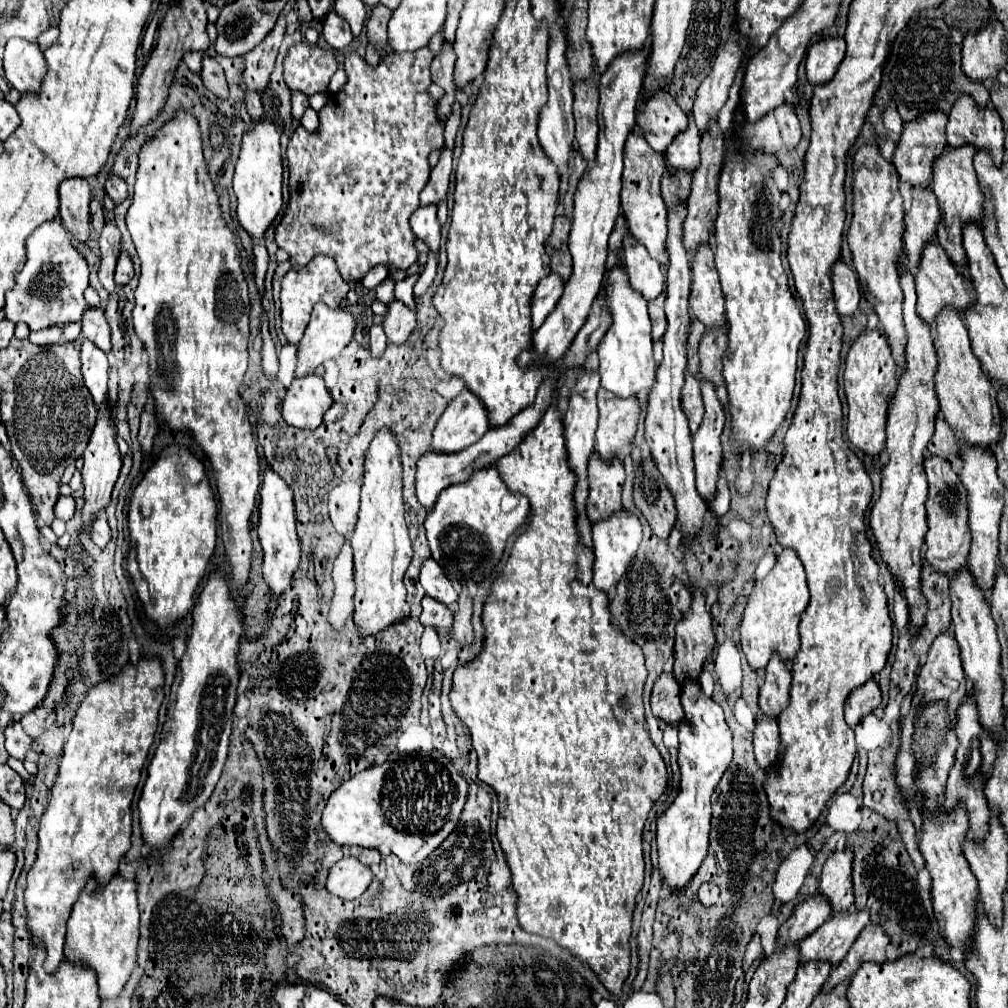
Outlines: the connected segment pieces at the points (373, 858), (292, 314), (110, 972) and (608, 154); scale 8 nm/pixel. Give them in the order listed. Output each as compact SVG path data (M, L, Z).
M351 847L349 849L349 853L351 853L351 857L355 857L355 859L359 859L363 865L377 865L379 863L379 851L375 851L375 849L363 849L363 847Z
M327 255L313 257L305 267L293 267L283 277L283 283L281 283L281 329L283 329L283 335L287 337L287 341L293 345L297 345L301 341L303 331L309 323L309 313L315 303L323 301L335 309L345 301L349 289L351 289L349 283L343 277L339 277L335 261Z
M115 873L105 887L99 887L95 879L89 879L85 889L79 893L77 903L73 905L73 913L67 921L65 957L75 963L85 963L99 973L101 999L115 999L135 967L135 909L137 883L131 879L123 879L119 873Z
M649 47L639 51L619 53L615 61L599 79L599 143L597 157L589 163L583 177L579 179L575 191L575 211L573 211L573 229L569 233L569 251L573 255L573 273L565 283L565 293L547 317L547 321L533 333L533 353L523 353L519 365L527 367L531 363L555 363L571 345L577 331L585 325L591 305L601 289L607 261L607 241L609 233L615 227L615 219L621 213L619 195L621 195L621 171L623 171L623 145L627 133L635 127L635 107L643 89L643 77L647 71Z

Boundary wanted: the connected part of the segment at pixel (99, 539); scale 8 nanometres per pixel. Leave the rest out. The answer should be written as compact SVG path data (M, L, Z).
M99 515L91 527L89 527L89 539L97 545L97 547L105 547L111 539L111 529L107 523L107 515Z

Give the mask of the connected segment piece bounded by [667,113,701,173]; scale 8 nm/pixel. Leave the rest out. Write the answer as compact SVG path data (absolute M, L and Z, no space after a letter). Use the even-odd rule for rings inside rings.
M693 113L687 115L689 125L685 131L681 131L675 141L667 147L667 161L675 169L689 169L691 173L699 165L699 143L701 143L701 133L695 125Z

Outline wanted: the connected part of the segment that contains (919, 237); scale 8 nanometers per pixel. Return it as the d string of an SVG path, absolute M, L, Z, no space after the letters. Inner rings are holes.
M913 187L913 203L911 203L911 209L905 211L905 227L903 227L903 247L907 253L909 265L917 265L923 247L931 239L935 239L935 223L939 221L939 217L941 213L939 213L939 205L933 191L929 187Z

